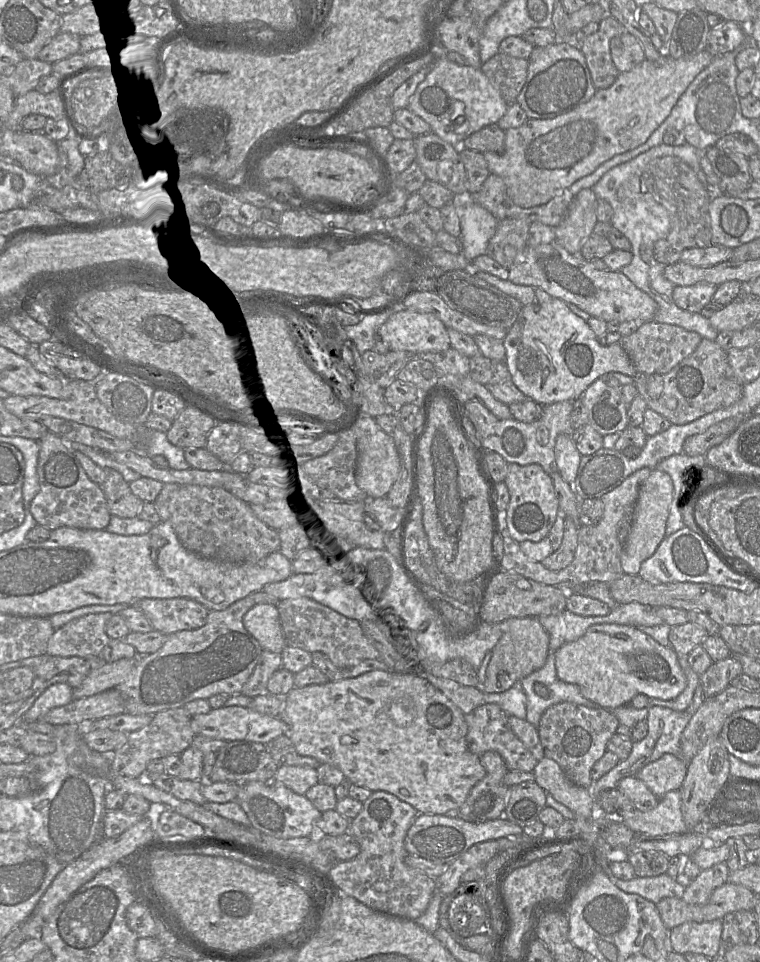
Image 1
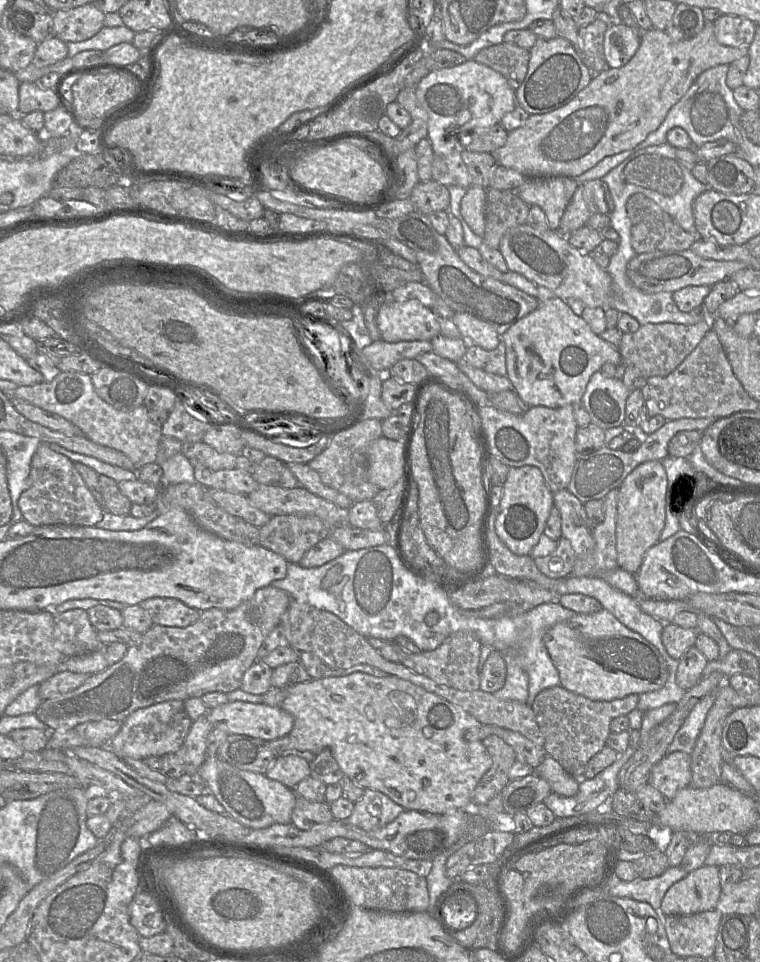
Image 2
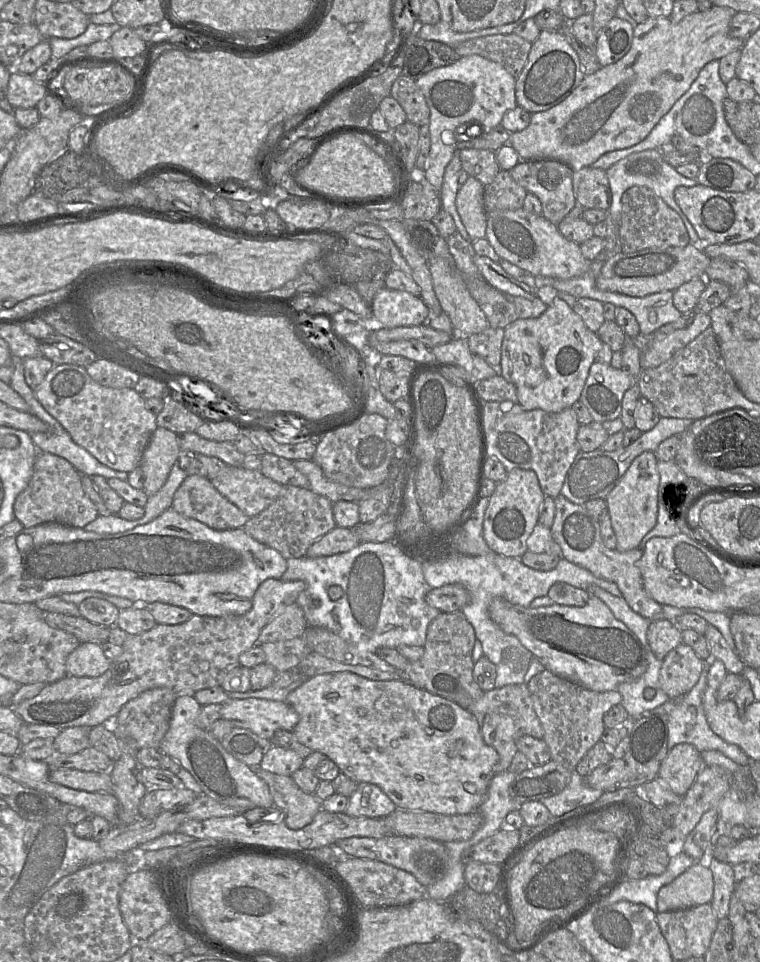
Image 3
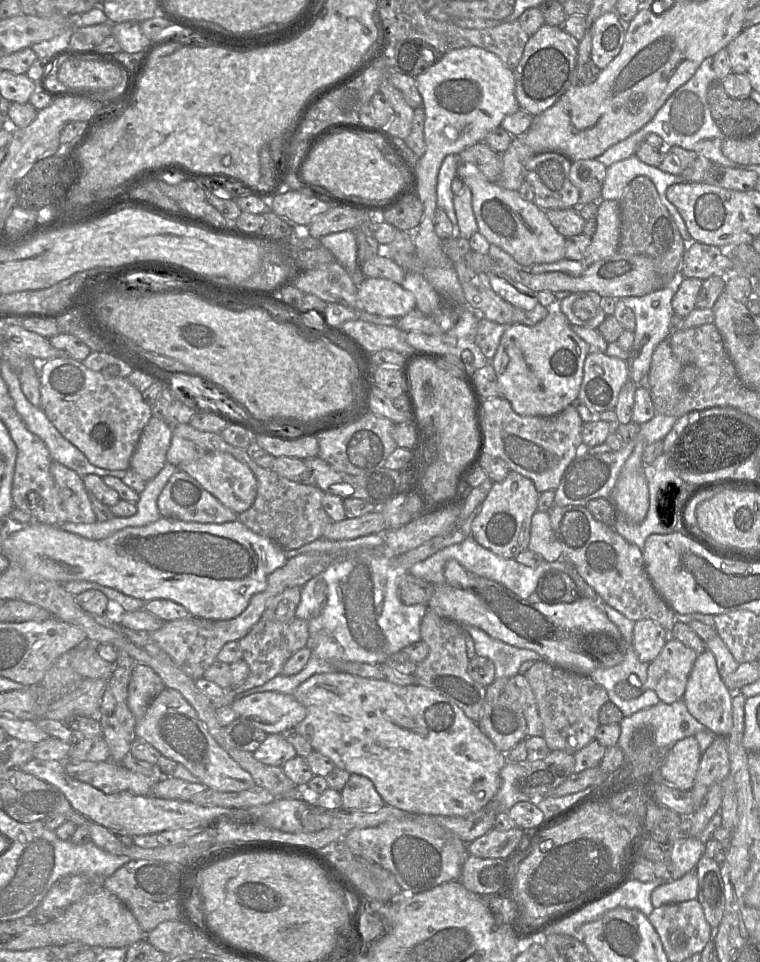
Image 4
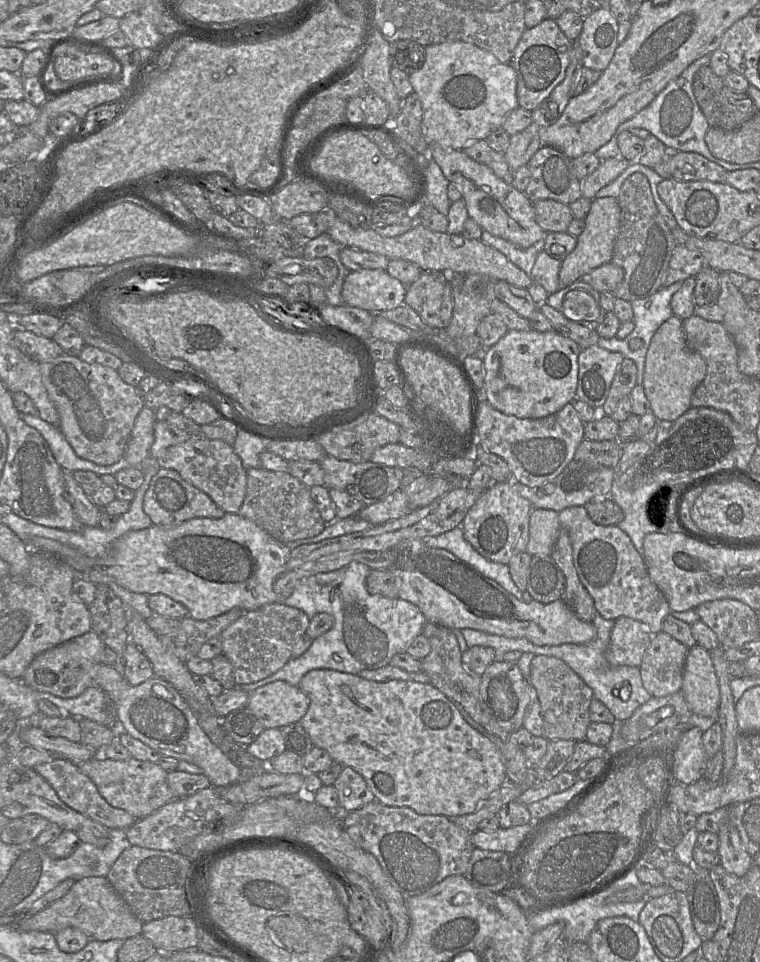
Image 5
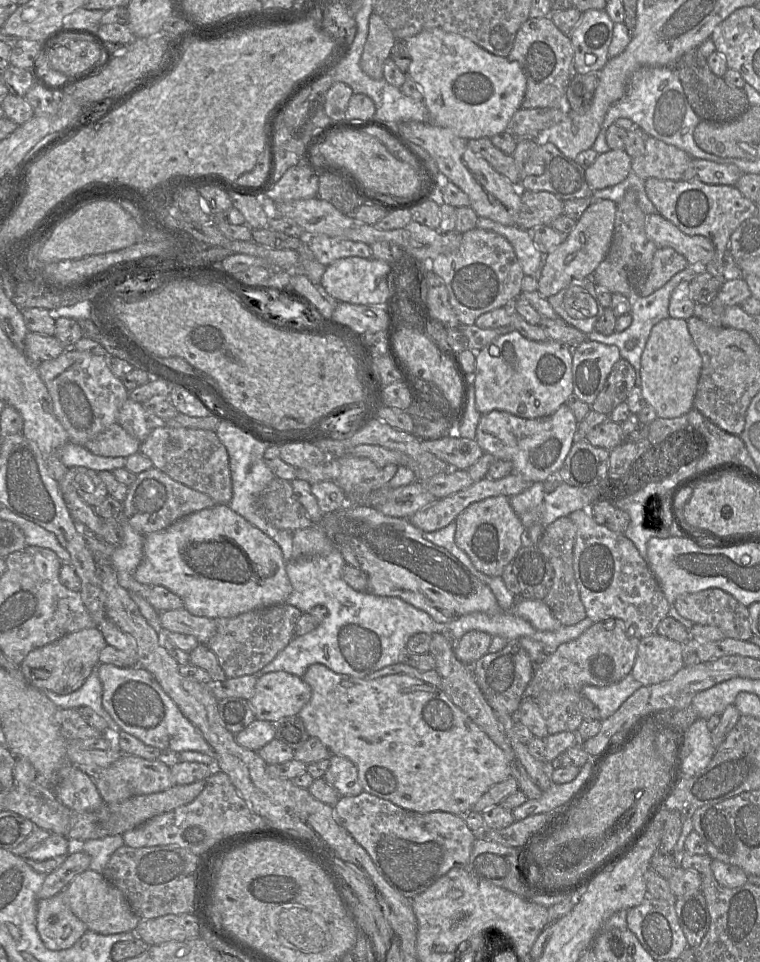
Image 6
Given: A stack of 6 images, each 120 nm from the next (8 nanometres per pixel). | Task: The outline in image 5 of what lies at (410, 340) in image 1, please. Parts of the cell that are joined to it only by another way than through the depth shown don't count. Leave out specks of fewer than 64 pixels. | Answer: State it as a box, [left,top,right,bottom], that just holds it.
[342,269,407,313]

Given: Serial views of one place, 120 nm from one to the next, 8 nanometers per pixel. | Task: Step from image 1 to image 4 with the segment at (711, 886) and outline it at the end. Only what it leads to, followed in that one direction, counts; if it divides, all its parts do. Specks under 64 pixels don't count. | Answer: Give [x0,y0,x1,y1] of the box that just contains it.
[651,871,698,908]

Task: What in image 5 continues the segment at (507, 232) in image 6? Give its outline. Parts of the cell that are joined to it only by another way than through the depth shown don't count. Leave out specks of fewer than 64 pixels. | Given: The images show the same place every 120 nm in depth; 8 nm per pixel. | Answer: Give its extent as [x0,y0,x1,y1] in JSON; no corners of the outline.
[481,230,542,275]

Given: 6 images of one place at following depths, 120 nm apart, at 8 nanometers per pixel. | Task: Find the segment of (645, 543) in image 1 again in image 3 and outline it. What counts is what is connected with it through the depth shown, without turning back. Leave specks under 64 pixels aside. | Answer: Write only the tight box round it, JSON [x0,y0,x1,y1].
[606,452,660,551]

